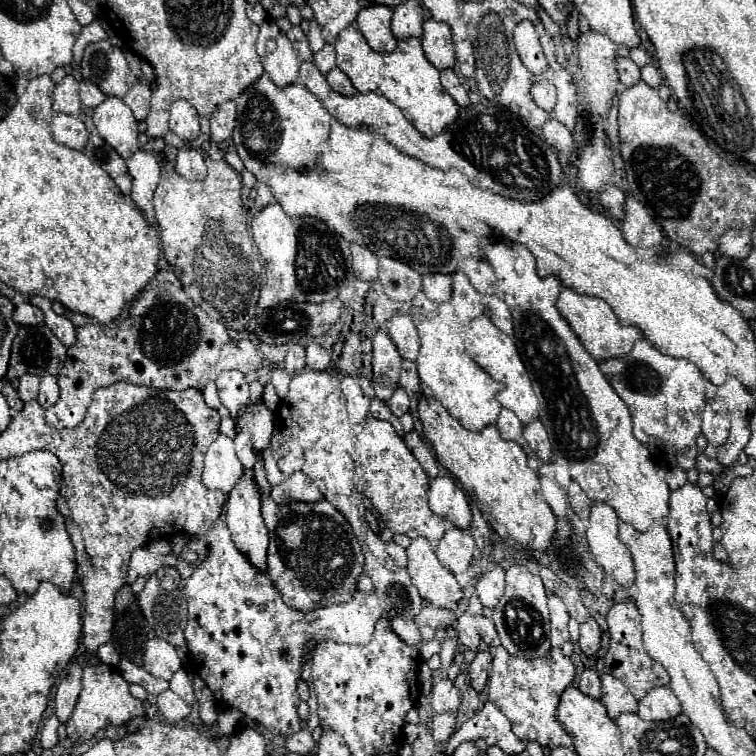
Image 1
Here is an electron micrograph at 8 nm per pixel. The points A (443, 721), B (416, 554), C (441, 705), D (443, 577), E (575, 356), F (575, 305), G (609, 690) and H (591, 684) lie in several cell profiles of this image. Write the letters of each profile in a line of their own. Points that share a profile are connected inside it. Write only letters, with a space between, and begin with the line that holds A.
A
B D
C
E
F
G
H

